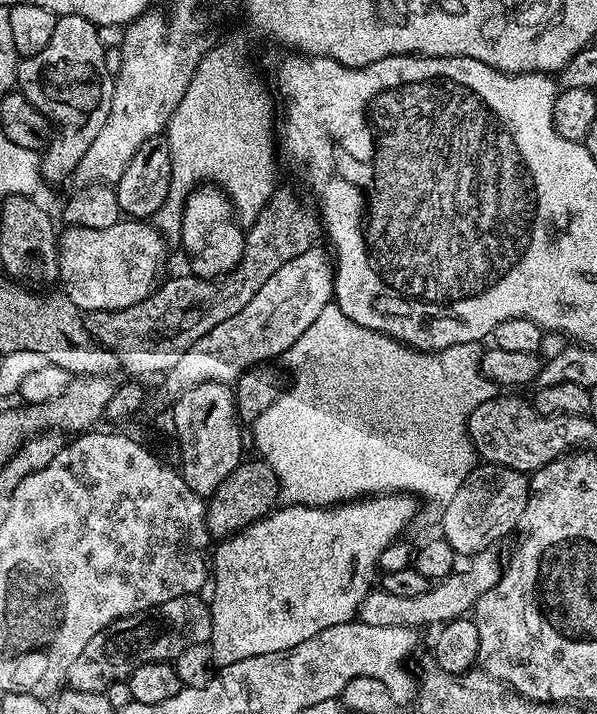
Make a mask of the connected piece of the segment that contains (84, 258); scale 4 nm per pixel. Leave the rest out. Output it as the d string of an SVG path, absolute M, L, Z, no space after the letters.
M121 218L114 226L106 226L106 230L86 230L85 228L65 227L58 236L58 270L60 271L60 279L58 281L59 287L62 289L64 295L70 298L70 302L74 302L74 306L80 308L81 313L97 312L98 310L117 312L126 306L134 306L138 302L145 300L145 298L152 292L155 292L158 287L158 281L161 279L161 277L159 278L160 271L164 268L164 244L166 244L165 237L161 236L160 231L158 231L158 229L151 223L131 218Z

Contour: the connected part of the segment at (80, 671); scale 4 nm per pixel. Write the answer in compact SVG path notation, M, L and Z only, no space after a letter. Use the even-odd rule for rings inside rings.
M199 595L170 598L170 602L159 604L157 608L110 622L110 626L98 630L98 634L86 642L82 654L74 658L68 671L67 687L107 693L113 682L127 681L129 674L138 670L138 666L159 660L171 661L179 656L188 647L190 640L187 636L191 632L196 632L197 641L211 641L212 614L209 605L200 604L200 599ZM187 608L196 608L196 612L188 613Z

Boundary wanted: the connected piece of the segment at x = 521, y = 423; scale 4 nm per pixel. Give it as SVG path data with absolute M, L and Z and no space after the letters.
M497 394L482 402L474 414L468 416L468 438L477 457L485 464L506 466L525 474L537 472L569 450L581 447L576 437L577 417L541 416L531 403L519 400L516 394Z

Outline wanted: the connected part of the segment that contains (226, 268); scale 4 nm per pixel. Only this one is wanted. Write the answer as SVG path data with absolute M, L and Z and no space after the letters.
M201 186L191 192L184 202L184 217L180 223L179 243L184 243L184 252L192 263L191 275L205 278L223 278L235 268L236 264L244 256L245 229L235 219L232 204L228 197L215 186Z

